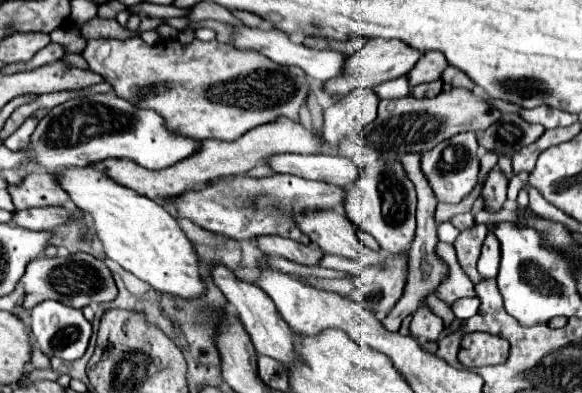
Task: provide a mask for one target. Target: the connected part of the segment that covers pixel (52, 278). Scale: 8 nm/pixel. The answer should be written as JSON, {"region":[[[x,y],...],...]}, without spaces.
{"region":[[[71,254],[67,258],[35,258],[27,264],[27,270],[21,278],[25,288],[25,302],[23,306],[31,310],[43,300],[57,300],[71,308],[85,308],[85,306],[99,306],[101,302],[111,302],[117,298],[117,286],[113,280],[113,272],[105,264],[91,254]]]}

